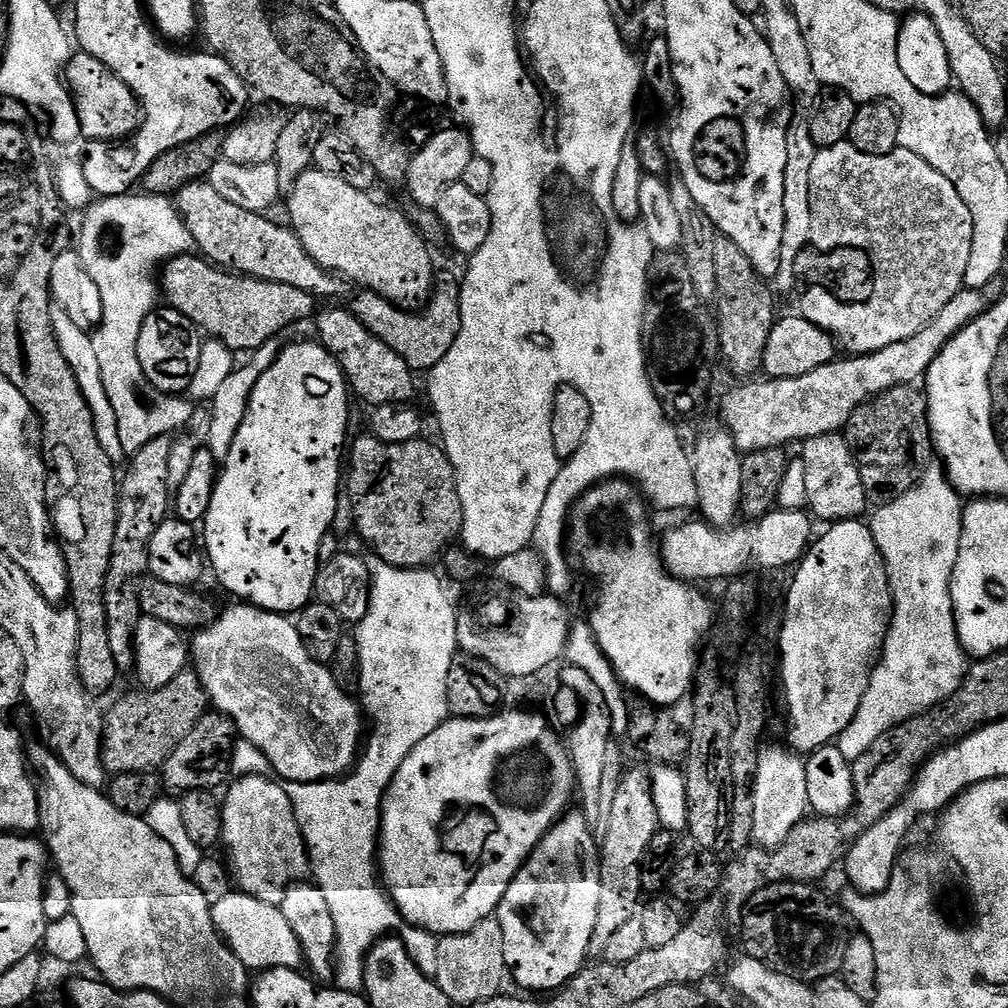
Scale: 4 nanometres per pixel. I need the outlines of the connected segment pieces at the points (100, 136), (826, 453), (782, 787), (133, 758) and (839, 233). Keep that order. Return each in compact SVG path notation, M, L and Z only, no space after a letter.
M80 50L69 60L66 69L66 83L80 123L80 135L85 141L124 142L135 133L142 123L140 99L98 58Z
M839 435L819 436L803 441L802 459L806 474L806 498L811 515L817 521L860 520L870 508L868 491L862 486L860 469L856 467L856 457L848 447L848 441Z
M772 746L763 747L759 754L757 773L752 779L751 789L754 804L752 823L753 843L766 849L777 848L789 837L793 829L809 813L809 795L806 783L806 762L791 749Z
M185 670L178 674L178 678L174 678L174 682L164 688L135 691L122 697L112 709L107 709L104 718L104 745L100 747L105 773L151 772L163 769L178 742L182 742L182 738L186 738L186 734L190 734L194 726L198 726L198 722L210 708L208 695L195 670Z
M845 142L819 149L814 158L814 166L810 170L810 234L811 244L824 244L824 248L832 248L832 244L860 244L860 248L868 248L868 252L872 252L872 256L880 260L882 270L880 296L876 296L876 301L870 307L840 308L840 304L836 304L836 300L831 300L829 296L824 296L824 292L815 292L813 288L808 288L798 308L799 315L814 322L814 326L818 326L822 331L829 332L837 345L843 351L844 348L848 351L845 353L852 356L865 356L886 346L894 346L894 342L914 338L914 334L918 334L918 330L928 325L938 314L938 310L942 310L942 306L946 306L946 302L950 302L950 298L954 298L954 294L958 294L964 287L966 266L970 266L970 246L974 246L974 218L970 218L970 210L966 207L966 202L962 202L962 194L958 194L956 187L945 176L938 174L938 170L934 170L934 166L930 166L918 154L897 146L890 154L875 156L858 150L851 142Z

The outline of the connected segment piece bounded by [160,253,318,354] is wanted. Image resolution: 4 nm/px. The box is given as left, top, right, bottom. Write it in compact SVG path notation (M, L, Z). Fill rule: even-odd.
M184 253L169 260L161 271L160 290L165 303L182 313L189 321L204 331L209 337L220 340L233 353L241 354L244 350L263 349L272 338L284 331L288 326L300 320L308 321L318 308L317 299L304 290L282 283L270 283L256 280L239 274L231 274L196 254Z

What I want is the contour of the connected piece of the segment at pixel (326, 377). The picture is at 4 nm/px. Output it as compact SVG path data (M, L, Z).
M319 342L313 344L292 344L289 348L279 349L277 358L274 363L267 365L264 368L262 378L258 378L258 386L254 386L254 394L250 394L250 402L246 414L242 418L242 426L238 426L238 434L234 438L234 446L230 446L230 454L222 462L222 467L219 469L216 477L216 489L214 490L214 498L210 498L210 510L204 515L202 521L202 548L206 553L207 563L210 565L210 572L216 575L216 580L229 592L230 595L236 596L237 601L247 602L254 608L264 608L267 612L278 612L281 614L296 614L301 608L310 603L313 599L316 590L316 573L320 571L322 563L322 555L320 556L320 547L324 544L324 535L328 532L328 527L332 524L332 519L336 516L336 507L339 506L340 500L342 504L342 465L346 460L346 445L349 443L350 435L348 436L348 396L350 397L350 389L347 379L344 375L344 369L340 367L340 361L332 353L326 351L324 345Z

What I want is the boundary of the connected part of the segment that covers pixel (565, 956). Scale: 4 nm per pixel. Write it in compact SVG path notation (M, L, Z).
M580 810L561 816L520 867L520 873L510 882L494 913L502 926L507 975L532 992L555 993L569 984L589 959L590 938L594 934L594 922L598 922L598 894L602 894L598 840L592 836L593 829L588 827Z

